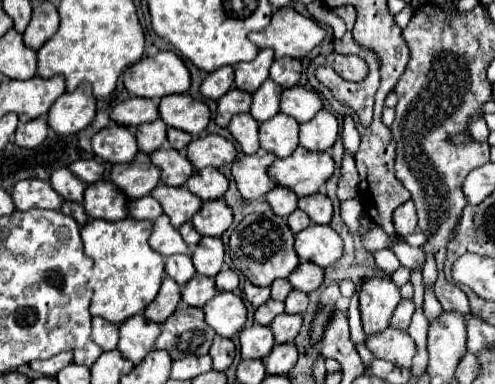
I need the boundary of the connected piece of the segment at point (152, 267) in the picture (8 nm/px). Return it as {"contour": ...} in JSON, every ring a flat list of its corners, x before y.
{"contour":[[125,218,119,222,109,220,89,220,81,228,85,254,93,258,93,298,91,316,101,316,113,324,145,310,149,302,157,296,161,280,165,274,165,260,159,252,149,246,149,236,153,222,139,222]]}

